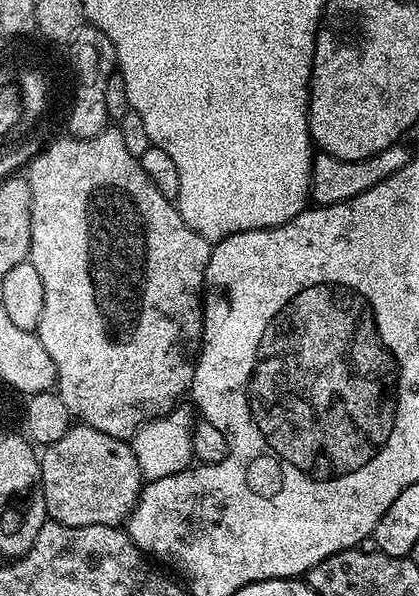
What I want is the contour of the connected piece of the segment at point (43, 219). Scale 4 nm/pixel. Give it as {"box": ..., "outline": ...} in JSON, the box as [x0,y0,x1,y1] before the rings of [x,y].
{"box":[26,130,212,441],"outline":[[[105,130],[94,138],[69,136],[53,140],[31,159],[26,168],[26,179],[32,195],[28,259],[42,278],[44,295],[42,318],[34,331],[40,337],[46,354],[50,354],[50,362],[54,362],[56,367],[56,388],[62,402],[66,402],[66,410],[70,410],[79,423],[89,424],[94,430],[102,430],[102,434],[110,434],[119,440],[131,441],[146,422],[165,416],[177,407],[192,387],[196,357],[200,354],[200,342],[204,338],[204,275],[210,262],[212,244],[182,222],[182,214],[175,203],[165,198],[158,186],[146,178],[146,170],[142,170],[137,156],[126,150],[126,142],[122,142],[122,134],[118,130]]]}

